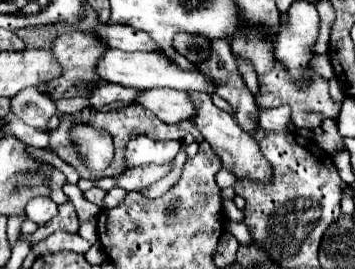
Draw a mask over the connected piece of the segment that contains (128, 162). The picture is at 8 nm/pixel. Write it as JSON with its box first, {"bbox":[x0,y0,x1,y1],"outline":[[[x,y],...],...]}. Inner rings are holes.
{"bbox":[125,135,181,169],"outline":[[[135,135],[125,147],[125,169],[135,169],[141,163],[169,163],[179,149],[181,141],[157,141],[149,135]]]}

